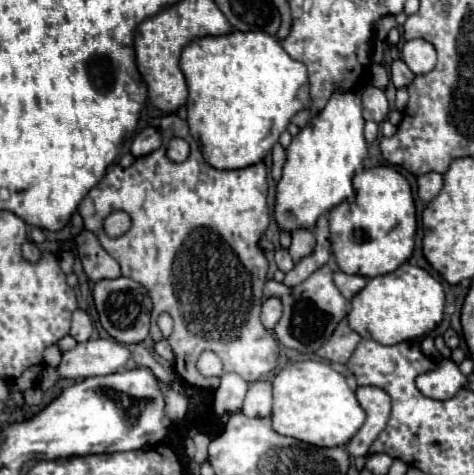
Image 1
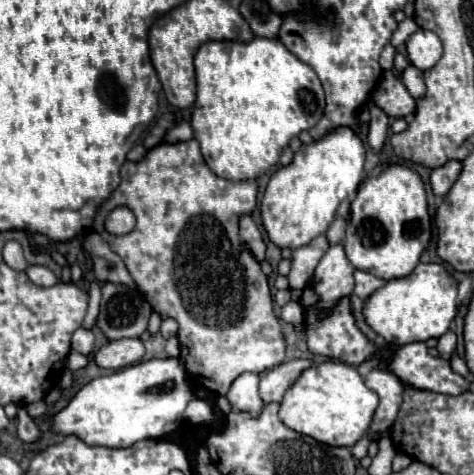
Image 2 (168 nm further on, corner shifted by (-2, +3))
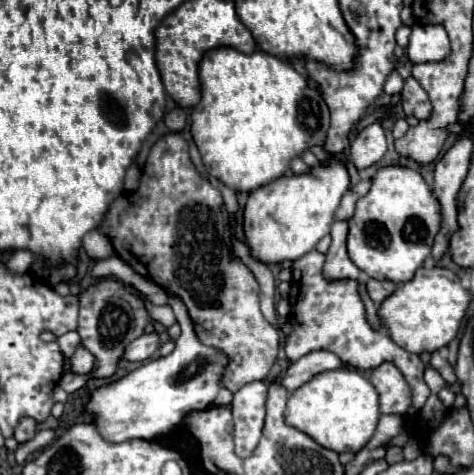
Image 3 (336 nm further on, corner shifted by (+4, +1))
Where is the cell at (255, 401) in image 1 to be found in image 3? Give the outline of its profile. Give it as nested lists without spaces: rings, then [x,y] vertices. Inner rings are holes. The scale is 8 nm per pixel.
[[[317,350],[317,352],[309,352],[303,358],[291,362],[285,370],[279,372],[275,382],[285,386],[289,392],[293,392],[301,384],[311,380],[315,374],[321,374],[327,370],[337,370],[341,366],[343,366],[343,362],[335,354],[325,352],[325,350]]]

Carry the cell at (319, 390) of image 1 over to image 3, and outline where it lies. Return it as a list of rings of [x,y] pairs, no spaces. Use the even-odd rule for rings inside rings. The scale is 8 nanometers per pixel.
[[[337,368],[313,376],[297,388],[285,410],[285,424],[309,434],[317,444],[335,452],[359,452],[373,436],[379,420],[379,396],[373,384],[355,368]]]

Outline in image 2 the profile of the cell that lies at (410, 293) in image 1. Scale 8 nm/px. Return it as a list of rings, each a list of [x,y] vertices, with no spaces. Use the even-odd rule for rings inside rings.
[[[419,264],[409,276],[389,280],[383,288],[379,288],[379,292],[373,292],[365,302],[363,314],[367,324],[379,336],[383,336],[387,342],[393,342],[393,344],[427,342],[429,338],[439,338],[449,330],[453,318],[457,316],[457,280],[441,264]]]

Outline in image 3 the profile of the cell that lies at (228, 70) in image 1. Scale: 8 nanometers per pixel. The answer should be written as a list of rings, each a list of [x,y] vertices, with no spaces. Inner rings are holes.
[[[213,48],[209,52],[203,54],[201,62],[199,62],[199,82],[201,82],[201,100],[199,104],[193,108],[191,112],[191,136],[201,152],[201,158],[203,158],[203,164],[207,166],[207,172],[215,178],[219,178],[227,188],[233,188],[237,192],[251,192],[255,188],[261,188],[265,184],[269,184],[271,180],[283,176],[287,170],[289,170],[289,162],[291,158],[299,156],[303,150],[307,150],[309,146],[313,144],[323,144],[325,140],[325,134],[329,130],[329,110],[327,110],[327,104],[323,102],[321,94],[311,88],[307,84],[307,80],[283,58],[277,58],[277,56],[271,56],[271,54],[265,54],[261,50],[255,50],[253,54],[241,54],[239,50],[233,50],[233,48]]]

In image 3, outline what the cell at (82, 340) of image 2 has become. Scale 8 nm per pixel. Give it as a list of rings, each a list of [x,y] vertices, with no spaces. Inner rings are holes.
[[[79,344],[69,362],[71,362],[71,372],[75,372],[75,374],[89,374],[93,370],[95,358],[93,358],[93,354],[89,354],[89,350],[85,350],[85,346]]]

